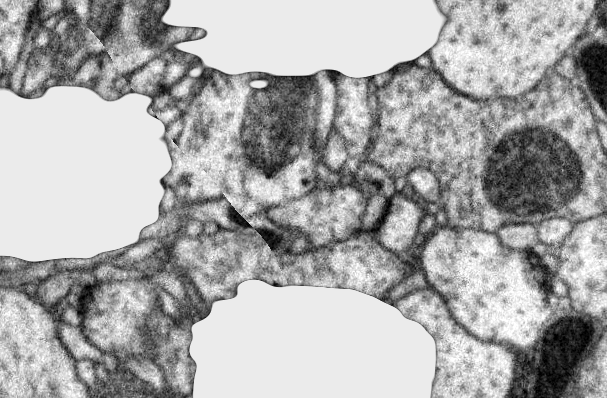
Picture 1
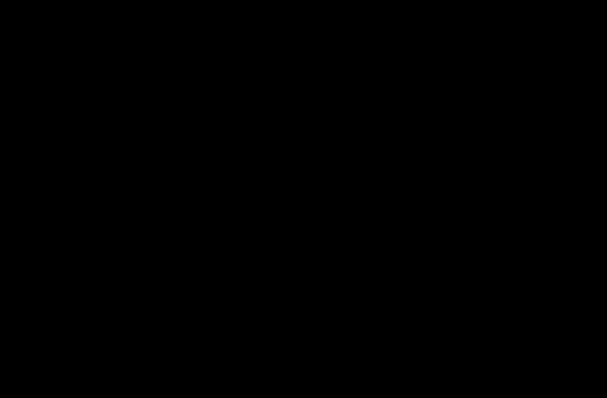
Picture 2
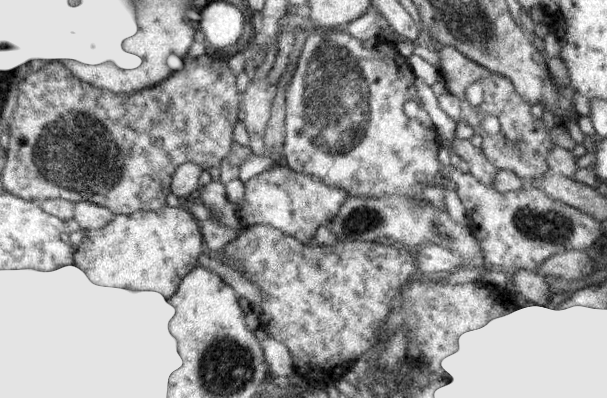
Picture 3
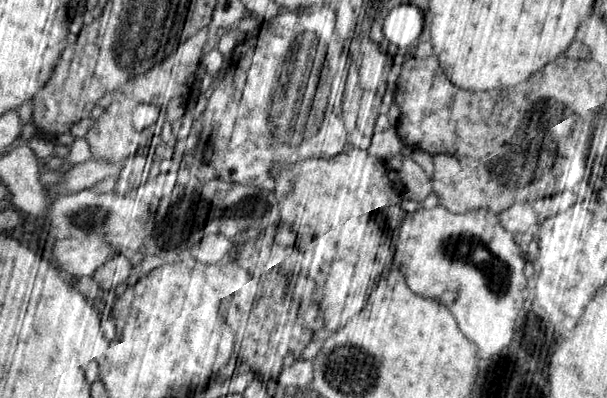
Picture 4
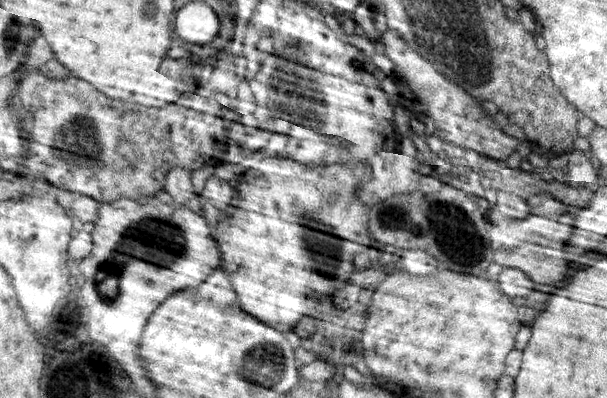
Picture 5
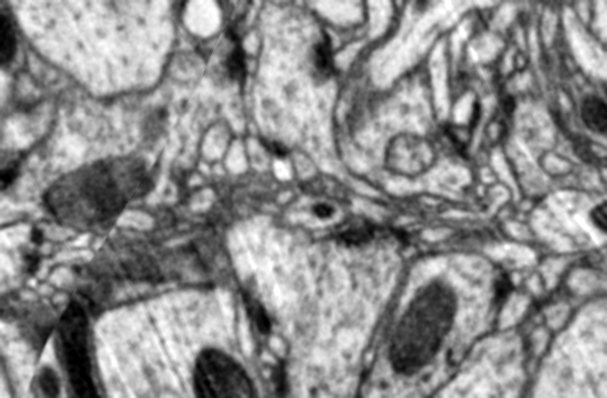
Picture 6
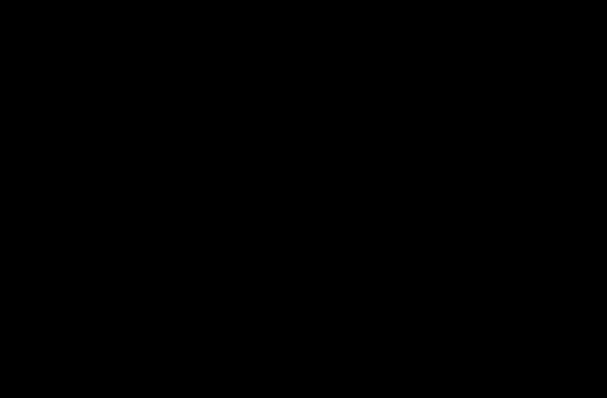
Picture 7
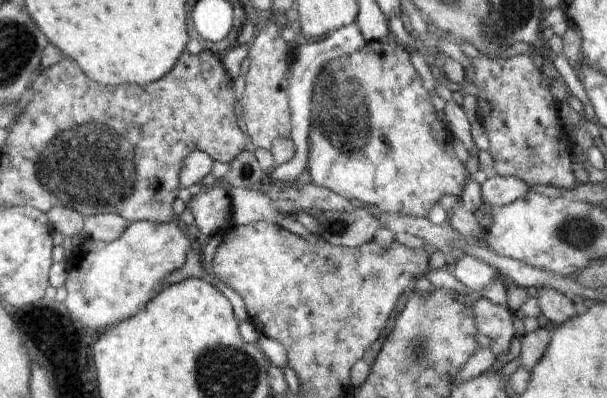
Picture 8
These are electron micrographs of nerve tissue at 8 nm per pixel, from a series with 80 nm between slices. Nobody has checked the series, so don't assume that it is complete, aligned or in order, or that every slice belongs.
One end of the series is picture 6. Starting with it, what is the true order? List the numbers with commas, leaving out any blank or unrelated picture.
6, 8, 1, 3, 4, 5

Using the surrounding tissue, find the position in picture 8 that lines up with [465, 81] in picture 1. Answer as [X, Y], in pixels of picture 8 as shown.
[150, 69]

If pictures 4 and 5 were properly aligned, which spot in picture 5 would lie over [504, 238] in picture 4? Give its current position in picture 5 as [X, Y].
[104, 233]

